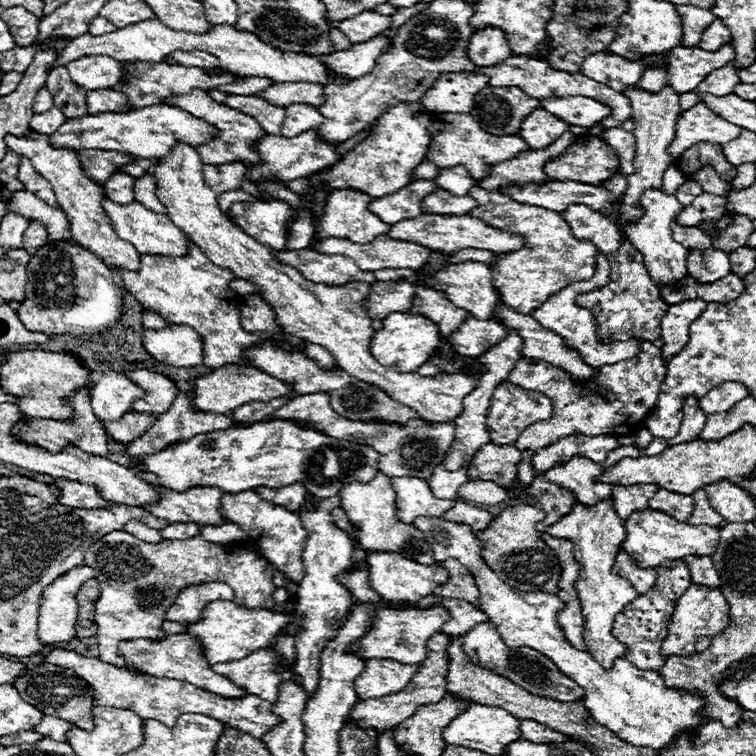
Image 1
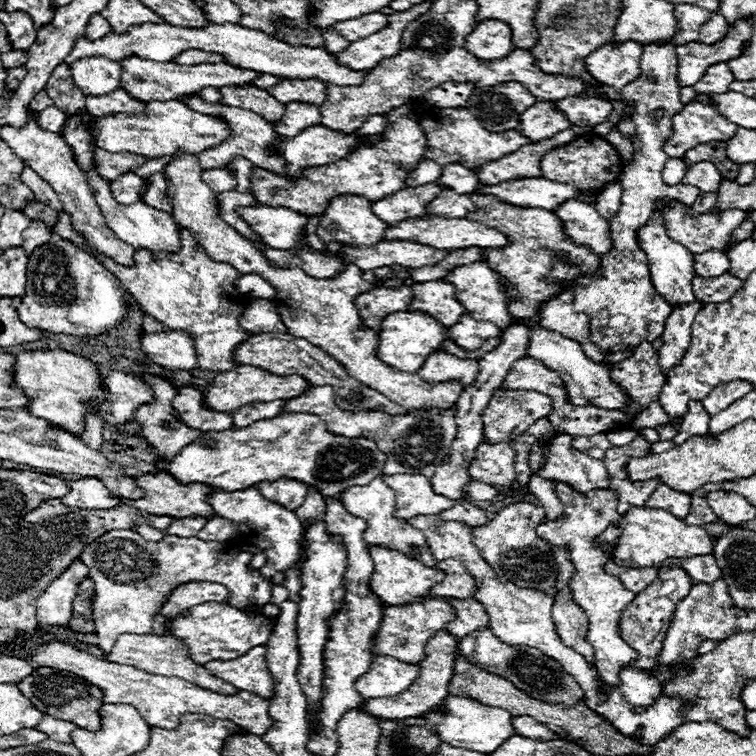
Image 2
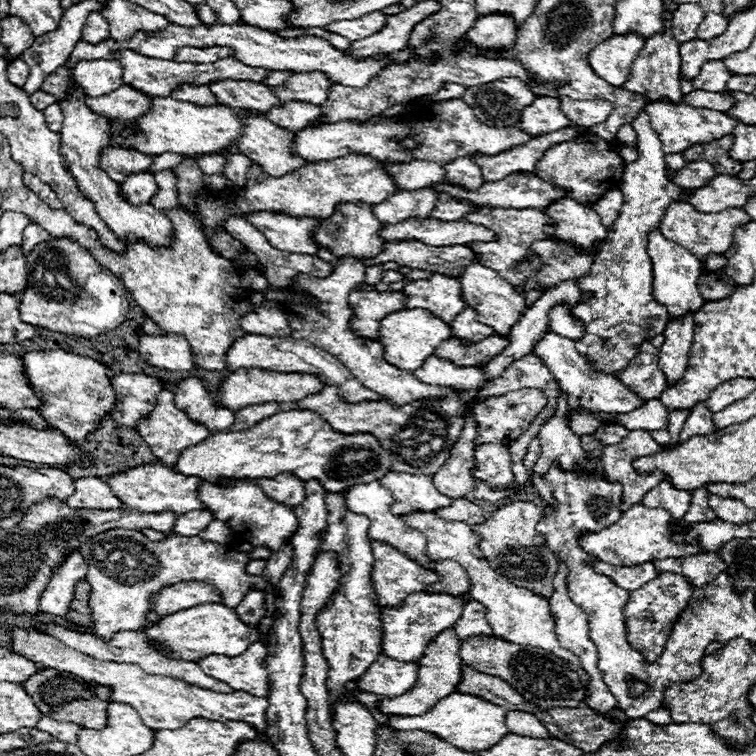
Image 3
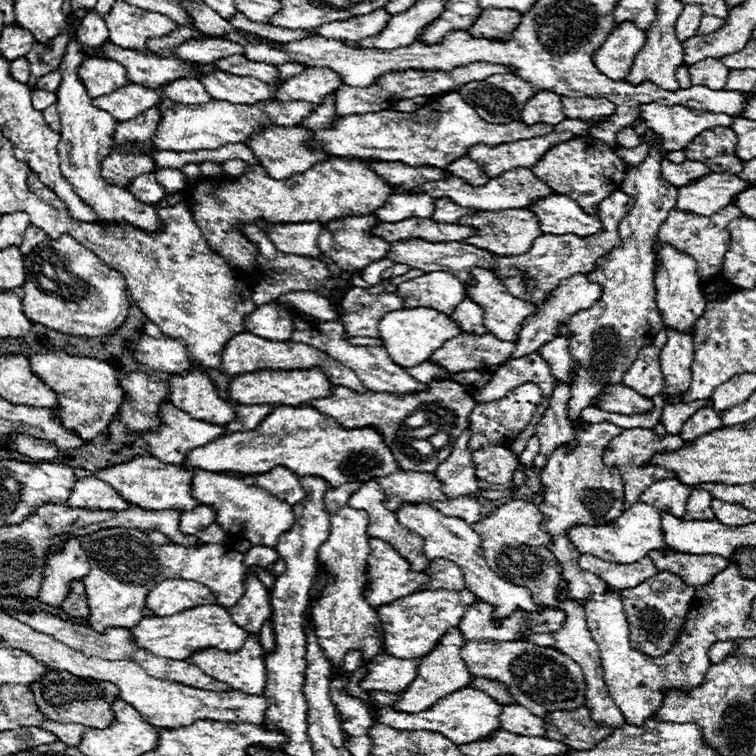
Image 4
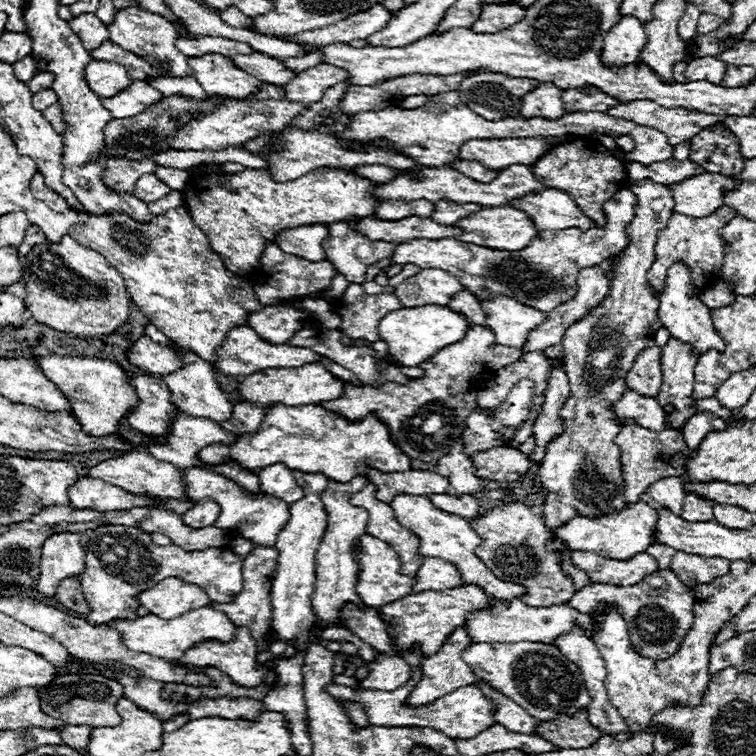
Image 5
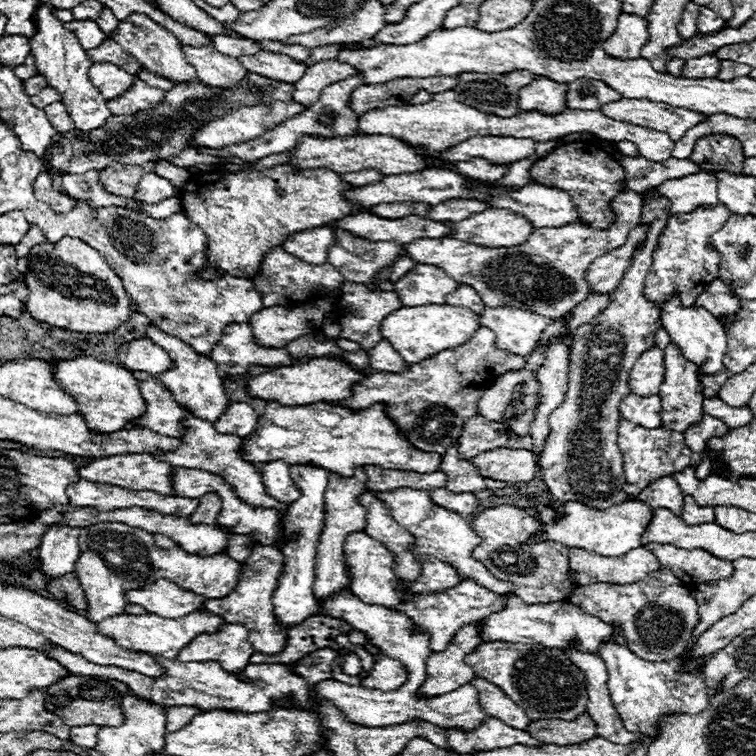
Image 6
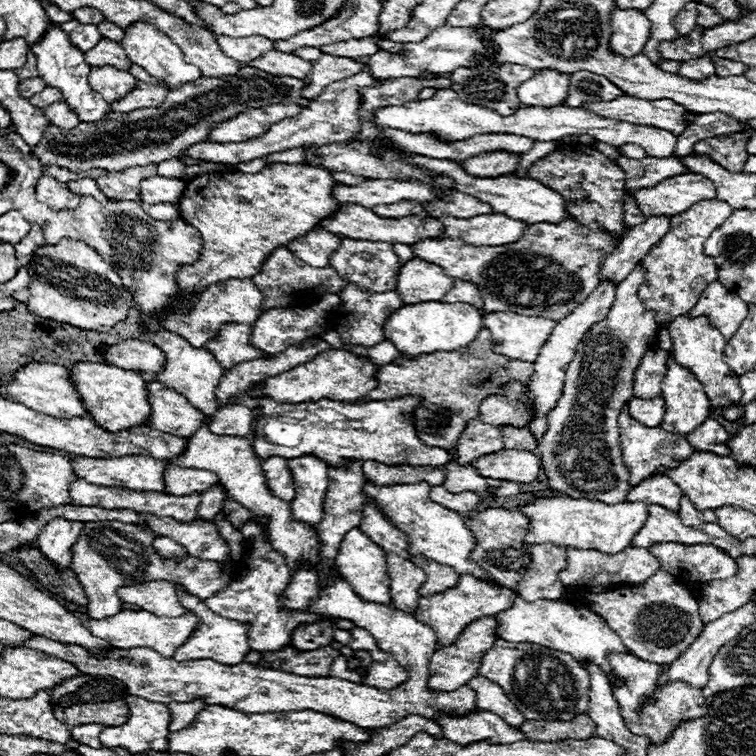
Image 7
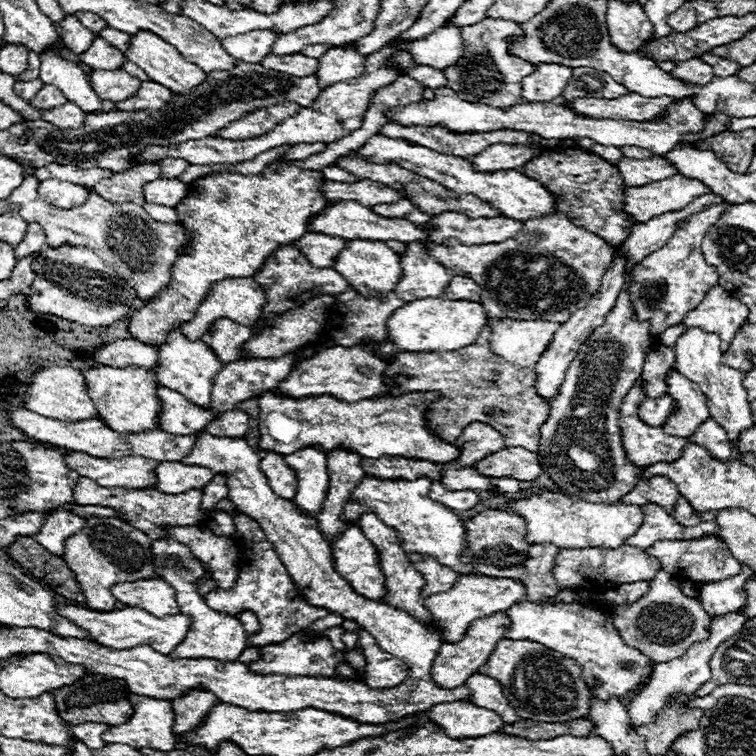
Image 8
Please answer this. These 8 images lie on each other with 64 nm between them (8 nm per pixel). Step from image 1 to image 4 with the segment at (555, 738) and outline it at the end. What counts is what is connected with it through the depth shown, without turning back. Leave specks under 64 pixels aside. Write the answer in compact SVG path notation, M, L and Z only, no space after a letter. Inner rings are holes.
M504 706L502 728L522 736L544 736L544 720L528 712L524 706Z

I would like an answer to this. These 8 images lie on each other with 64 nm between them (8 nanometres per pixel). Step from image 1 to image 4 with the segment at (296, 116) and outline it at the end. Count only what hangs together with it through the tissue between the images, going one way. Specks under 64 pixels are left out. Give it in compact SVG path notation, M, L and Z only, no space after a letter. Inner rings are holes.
M162 98L160 122L152 144L156 150L172 152L194 152L194 150L216 150L226 144L244 142L252 132L260 130L262 124L274 126L302 126L302 120L314 112L316 106L310 102L266 102L266 106L234 106L230 102L208 102L208 104L180 104L170 98Z

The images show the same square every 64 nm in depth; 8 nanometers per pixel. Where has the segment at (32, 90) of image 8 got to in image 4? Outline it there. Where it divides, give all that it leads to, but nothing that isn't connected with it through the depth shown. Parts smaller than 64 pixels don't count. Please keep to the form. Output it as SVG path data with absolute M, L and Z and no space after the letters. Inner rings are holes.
M54 70L54 72L50 72L50 74L46 74L46 76L42 76L40 80L38 80L38 90L50 90L50 92L56 92L58 90L58 86L60 86L60 82L62 82L62 74L58 72L58 70Z

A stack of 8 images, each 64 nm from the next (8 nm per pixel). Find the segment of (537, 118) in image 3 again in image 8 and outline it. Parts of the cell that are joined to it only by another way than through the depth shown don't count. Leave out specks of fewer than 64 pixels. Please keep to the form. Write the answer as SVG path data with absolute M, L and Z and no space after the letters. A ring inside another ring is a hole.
M536 66L534 74L522 80L522 98L528 102L552 102L564 92L570 76L572 70L566 66Z

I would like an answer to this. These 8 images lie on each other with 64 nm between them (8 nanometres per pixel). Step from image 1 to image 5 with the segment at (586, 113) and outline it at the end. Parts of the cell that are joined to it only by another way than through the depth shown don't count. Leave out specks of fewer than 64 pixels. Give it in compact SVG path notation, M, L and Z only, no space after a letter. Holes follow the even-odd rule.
M582 88L582 90L568 90L562 94L564 110L572 112L608 112L608 108L616 106L618 102L602 92Z

